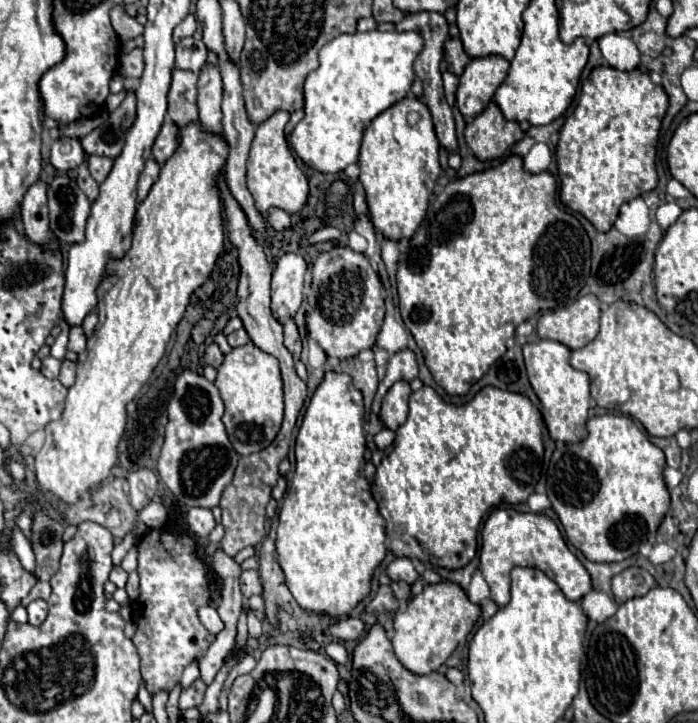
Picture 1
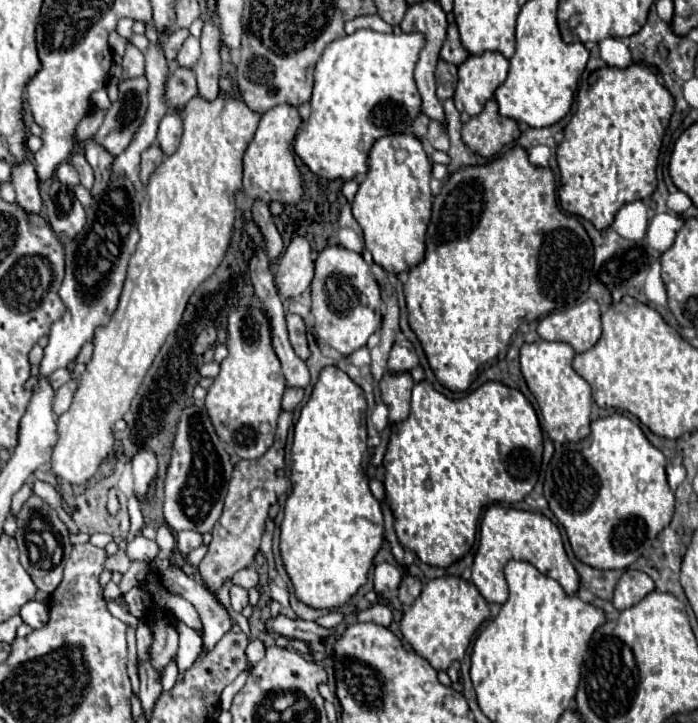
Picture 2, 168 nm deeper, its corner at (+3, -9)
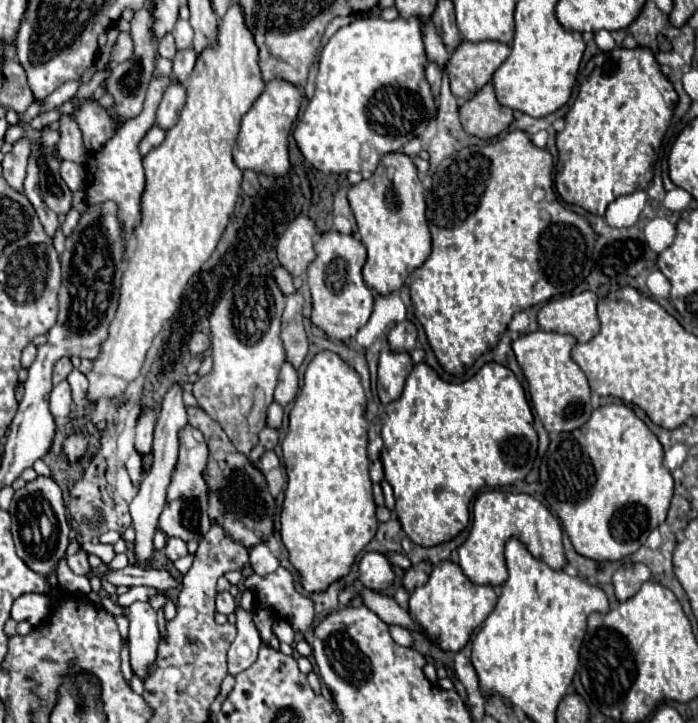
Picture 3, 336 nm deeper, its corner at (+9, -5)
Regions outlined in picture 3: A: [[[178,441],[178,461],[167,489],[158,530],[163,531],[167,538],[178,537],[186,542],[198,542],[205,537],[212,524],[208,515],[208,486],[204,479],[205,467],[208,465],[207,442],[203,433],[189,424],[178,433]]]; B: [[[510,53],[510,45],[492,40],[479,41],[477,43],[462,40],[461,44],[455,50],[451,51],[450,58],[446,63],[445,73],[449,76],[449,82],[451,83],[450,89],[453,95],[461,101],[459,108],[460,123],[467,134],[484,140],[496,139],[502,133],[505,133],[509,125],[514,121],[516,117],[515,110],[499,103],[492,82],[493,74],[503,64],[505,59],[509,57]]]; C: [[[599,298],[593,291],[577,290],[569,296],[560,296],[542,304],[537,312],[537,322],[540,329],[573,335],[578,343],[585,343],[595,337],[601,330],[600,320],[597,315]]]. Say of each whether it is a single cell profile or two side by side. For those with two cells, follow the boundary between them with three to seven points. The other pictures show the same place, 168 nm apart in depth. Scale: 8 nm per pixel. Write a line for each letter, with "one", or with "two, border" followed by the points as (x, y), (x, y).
A: one
B: two, border (491, 82), (487, 82), (469, 98), (461, 102)
C: one

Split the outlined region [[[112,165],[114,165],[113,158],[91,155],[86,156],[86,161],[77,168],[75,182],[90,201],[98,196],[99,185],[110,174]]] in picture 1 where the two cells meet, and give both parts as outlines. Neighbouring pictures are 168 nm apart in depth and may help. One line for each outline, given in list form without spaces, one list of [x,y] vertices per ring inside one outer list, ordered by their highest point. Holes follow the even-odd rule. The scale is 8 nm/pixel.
[[[91,155],[86,156],[86,160],[89,164],[90,175],[93,176],[98,185],[102,184],[111,172],[114,159],[107,156]]]
[[[84,161],[82,165],[76,170],[77,177],[75,178],[76,184],[89,198],[90,201],[95,200],[99,193],[99,185],[89,172],[88,161]]]

